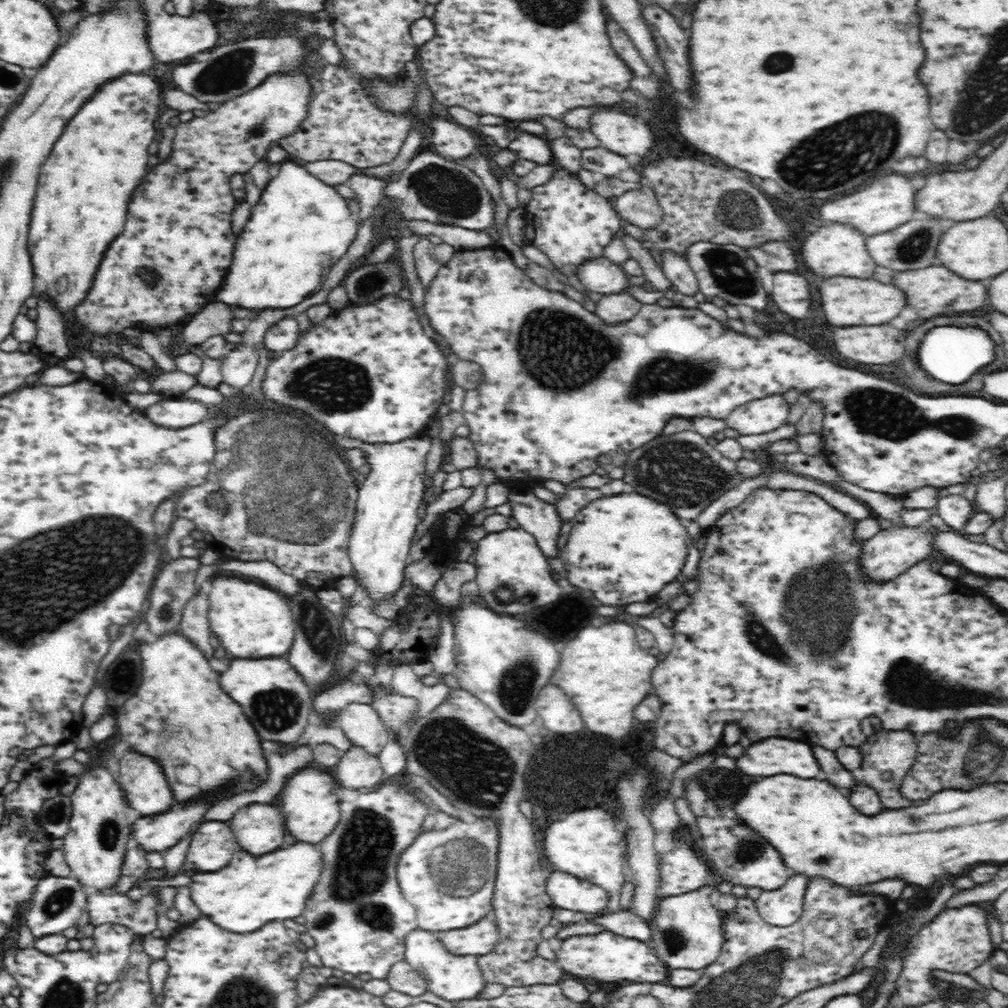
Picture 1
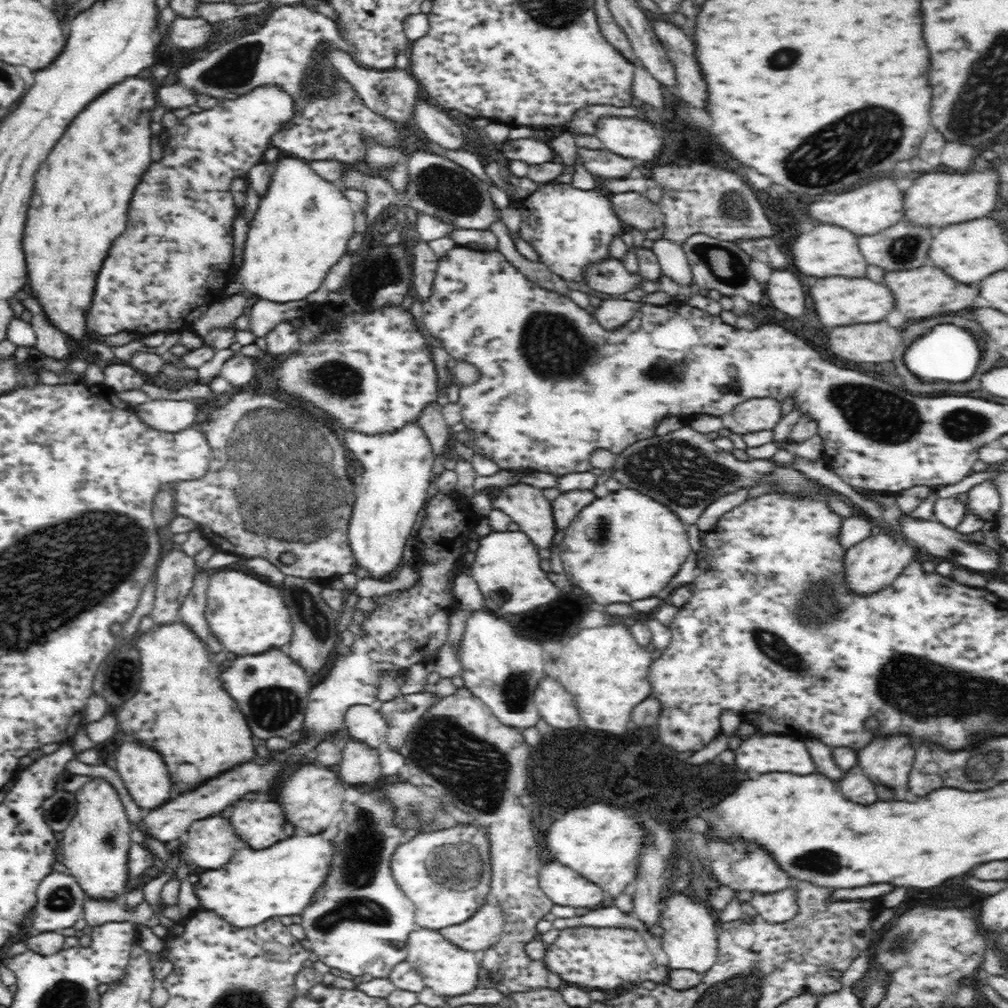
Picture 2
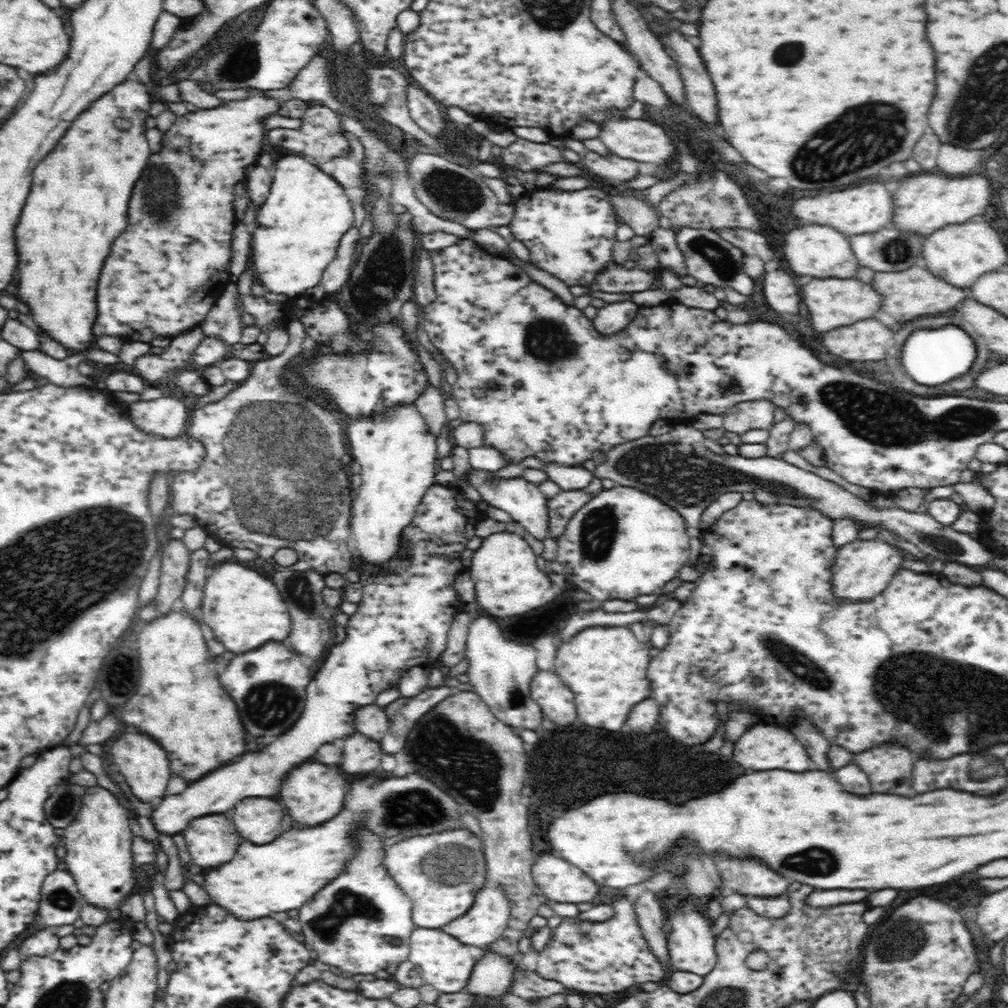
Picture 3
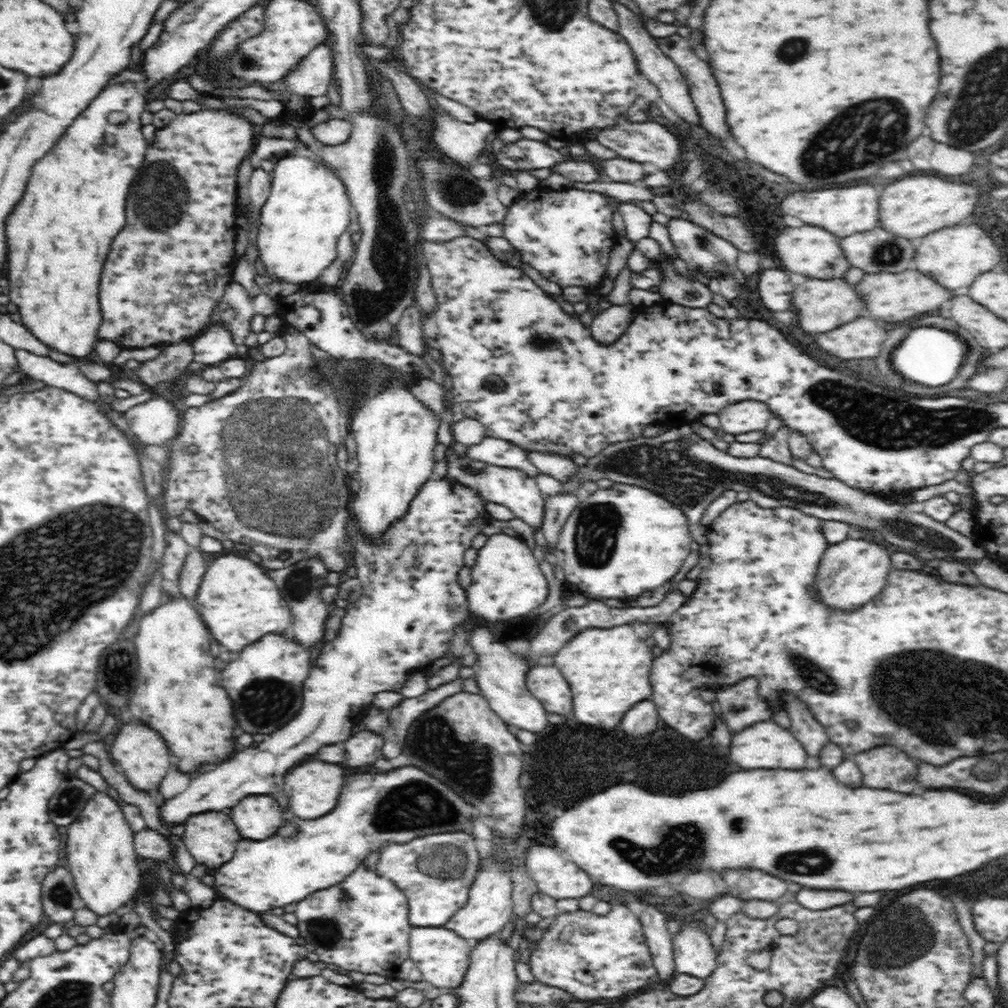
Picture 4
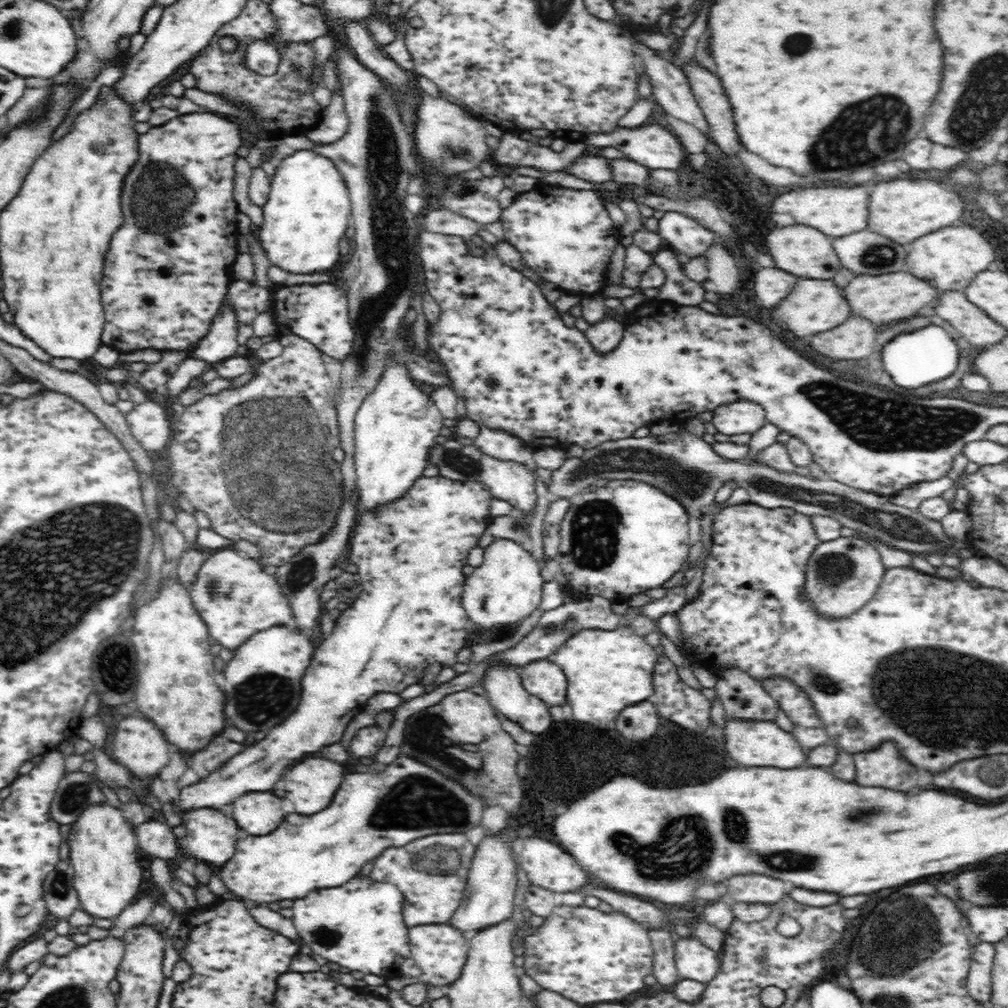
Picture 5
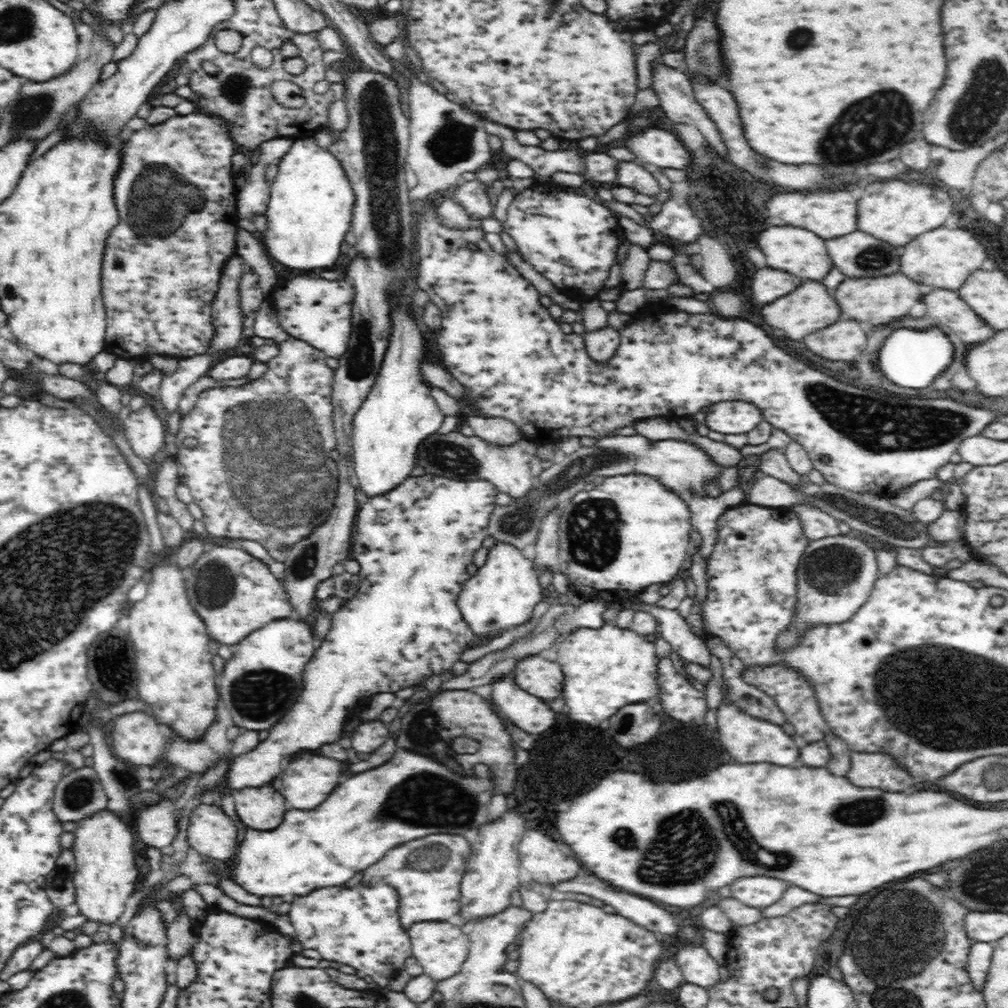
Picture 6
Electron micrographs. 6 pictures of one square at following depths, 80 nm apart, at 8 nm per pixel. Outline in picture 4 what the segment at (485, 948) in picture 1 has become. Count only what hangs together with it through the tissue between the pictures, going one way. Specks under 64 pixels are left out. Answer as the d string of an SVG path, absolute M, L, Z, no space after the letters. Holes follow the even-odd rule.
M490 859L483 861L475 884L468 894L468 902L445 924L448 930L455 932L460 939L476 940L483 943L499 935L504 925L511 919L513 913L513 900L511 899L512 881L500 865L494 864Z

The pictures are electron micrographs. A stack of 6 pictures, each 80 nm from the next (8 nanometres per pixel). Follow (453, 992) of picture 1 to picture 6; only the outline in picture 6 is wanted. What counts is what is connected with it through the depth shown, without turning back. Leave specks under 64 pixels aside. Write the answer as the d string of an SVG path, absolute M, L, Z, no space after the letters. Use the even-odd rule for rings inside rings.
M456 920L416 923L407 928L407 934L412 957L423 968L423 974L436 983L451 979L460 972L471 947L469 936L462 932L461 924Z

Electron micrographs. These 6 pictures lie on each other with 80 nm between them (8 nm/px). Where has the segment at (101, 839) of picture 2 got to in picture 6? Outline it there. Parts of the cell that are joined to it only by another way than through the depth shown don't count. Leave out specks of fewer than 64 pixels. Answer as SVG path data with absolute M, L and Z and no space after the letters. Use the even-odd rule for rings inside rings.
M101 809L78 821L74 838L75 903L88 920L110 926L122 916L126 900L136 892L136 884L140 880L134 854L134 832L122 822L118 814Z

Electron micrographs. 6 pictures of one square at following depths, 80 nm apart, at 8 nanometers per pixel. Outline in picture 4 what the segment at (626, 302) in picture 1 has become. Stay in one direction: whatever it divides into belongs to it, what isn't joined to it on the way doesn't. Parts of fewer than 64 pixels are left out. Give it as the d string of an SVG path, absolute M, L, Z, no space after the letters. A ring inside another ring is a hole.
M630 302L620 306L614 304L606 310L599 310L589 328L595 340L604 344L612 344L612 341L618 340L635 320L633 308L634 305Z

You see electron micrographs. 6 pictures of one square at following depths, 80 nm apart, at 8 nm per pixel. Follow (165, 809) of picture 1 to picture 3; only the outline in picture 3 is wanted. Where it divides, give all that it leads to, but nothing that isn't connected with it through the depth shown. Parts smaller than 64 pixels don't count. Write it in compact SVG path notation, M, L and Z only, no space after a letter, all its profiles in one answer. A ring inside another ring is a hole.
M126 734L112 746L110 754L112 766L127 783L136 801L144 805L155 805L167 796L166 786L172 775L169 760L164 752L160 752L160 748L156 748L156 744L152 744L152 740L144 740L144 736L136 734Z

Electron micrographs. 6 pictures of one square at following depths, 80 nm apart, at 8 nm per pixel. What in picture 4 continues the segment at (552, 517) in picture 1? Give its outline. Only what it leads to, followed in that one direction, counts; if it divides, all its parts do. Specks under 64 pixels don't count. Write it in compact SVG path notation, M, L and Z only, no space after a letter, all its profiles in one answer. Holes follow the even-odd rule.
M449 446L440 449L439 457L448 461L445 478L456 483L469 486L486 502L500 504L508 510L512 510L513 515L520 520L524 520L532 530L540 532L544 524L545 497L538 489L536 480L528 477L524 472L514 468L500 468L474 463L466 456L464 459L454 457L454 451Z

